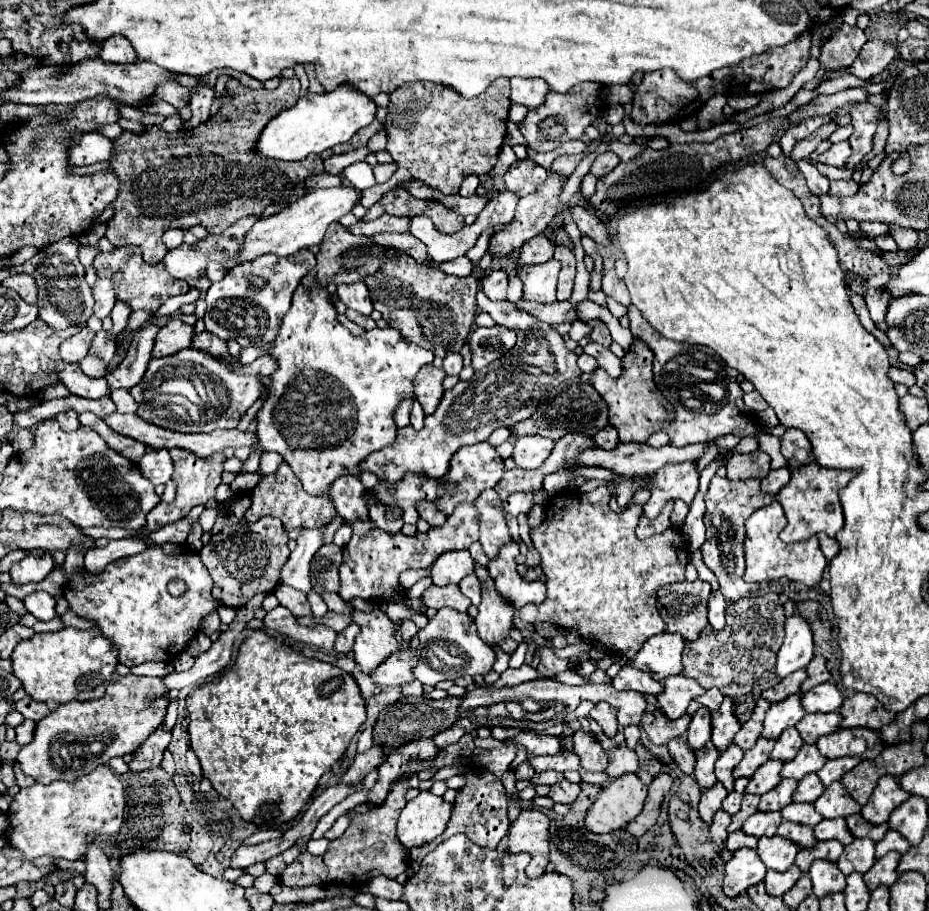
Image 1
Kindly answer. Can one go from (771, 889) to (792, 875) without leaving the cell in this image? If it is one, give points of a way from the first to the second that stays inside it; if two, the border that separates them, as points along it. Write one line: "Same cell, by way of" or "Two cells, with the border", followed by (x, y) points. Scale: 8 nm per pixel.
Same cell, by way of (781, 885)

